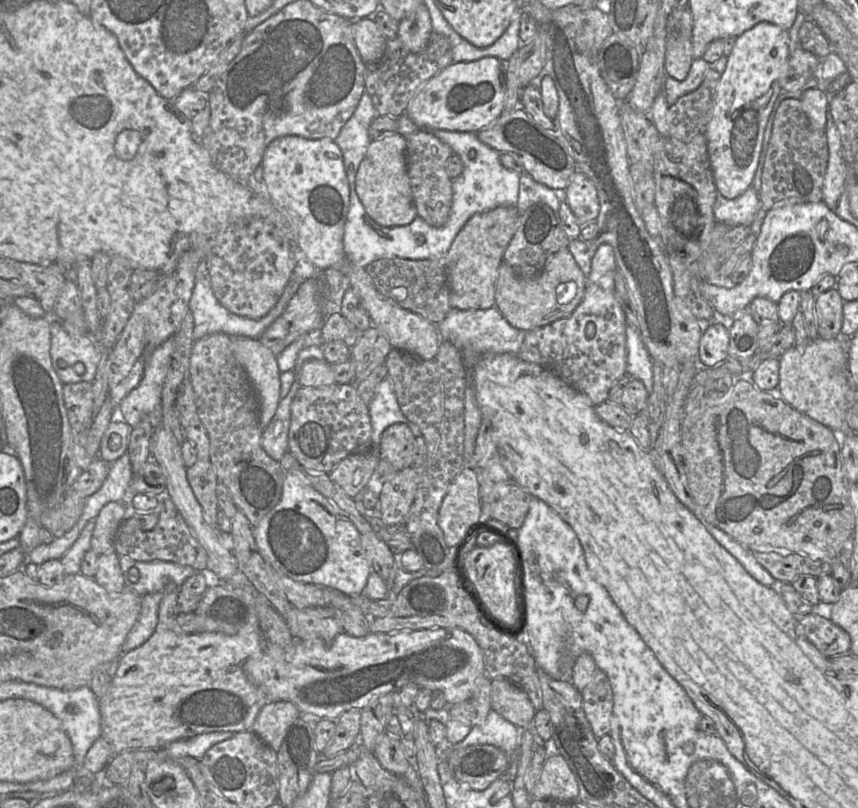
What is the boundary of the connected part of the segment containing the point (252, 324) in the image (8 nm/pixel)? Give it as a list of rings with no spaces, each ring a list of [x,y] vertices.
[[[293,270],[290,280],[287,283],[277,304],[264,317],[258,320],[254,320],[238,316],[223,307],[214,295],[207,273],[205,273],[205,271],[201,271],[196,278],[192,295],[189,301],[189,309],[192,311],[194,317],[194,341],[214,333],[224,333],[230,337],[241,336],[246,338],[259,339],[263,332],[284,312],[288,302],[304,281],[305,280],[303,280],[303,278],[294,275]]]

